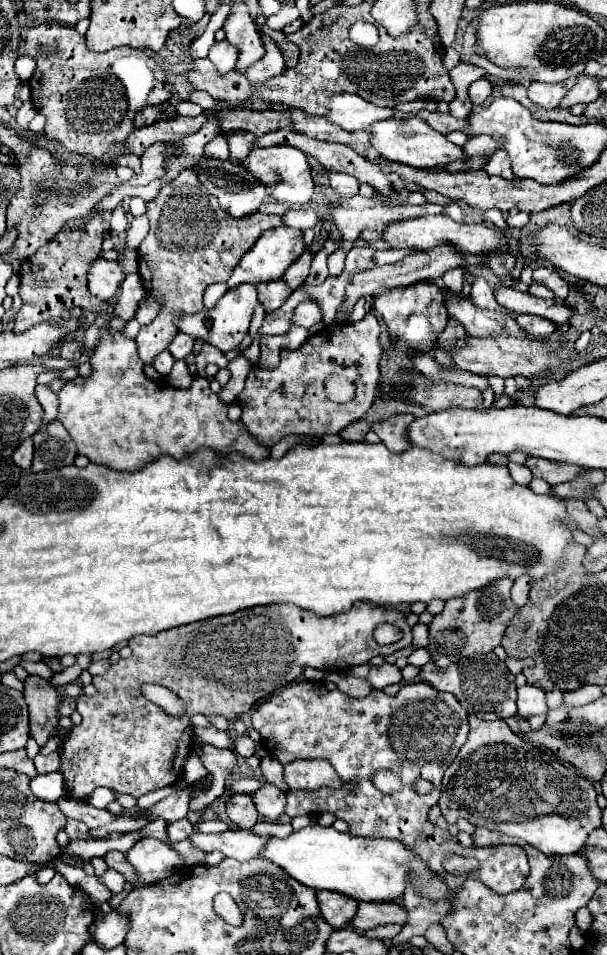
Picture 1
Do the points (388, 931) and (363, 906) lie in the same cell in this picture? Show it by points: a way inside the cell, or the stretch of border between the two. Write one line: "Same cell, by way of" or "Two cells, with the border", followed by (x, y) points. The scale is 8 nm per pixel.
Two cells, with the border (363, 933), (372, 930), (373, 928), (389, 924), (400, 924), (403, 926)

